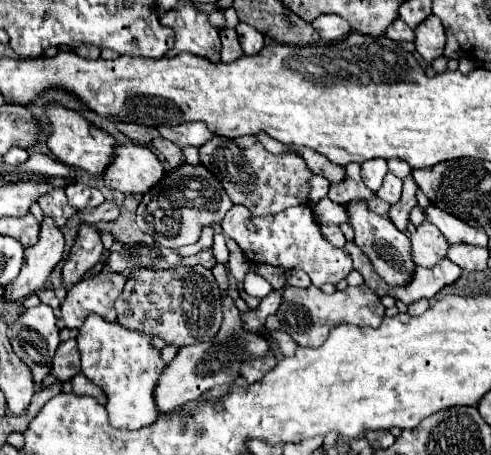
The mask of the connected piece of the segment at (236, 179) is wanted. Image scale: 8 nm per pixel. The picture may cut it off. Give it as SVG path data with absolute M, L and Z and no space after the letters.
M214 136L200 148L200 162L216 172L224 190L234 204L244 204L254 216L278 214L288 206L306 204L308 176L312 174L304 160L294 154L272 154L256 140L256 136L226 138Z

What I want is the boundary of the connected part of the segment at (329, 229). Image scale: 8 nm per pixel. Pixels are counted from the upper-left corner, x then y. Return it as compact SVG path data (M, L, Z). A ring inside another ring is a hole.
M324 224L324 226L322 226L322 236L324 236L330 244L334 244L336 248L344 248L344 244L346 244L346 238L344 238L344 234L340 232L338 226Z

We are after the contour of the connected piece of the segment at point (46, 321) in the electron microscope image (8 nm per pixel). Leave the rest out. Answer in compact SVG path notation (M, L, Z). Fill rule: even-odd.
M38 304L24 310L24 314L10 326L8 336L14 352L30 366L36 388L40 390L40 382L50 372L56 346L60 344L52 308L48 304Z

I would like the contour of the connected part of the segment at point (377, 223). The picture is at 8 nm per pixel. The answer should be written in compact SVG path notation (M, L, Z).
M352 200L350 204L346 204L346 210L348 210L348 224L356 232L354 244L372 260L376 272L392 286L406 284L414 272L408 236L404 232L400 232L388 216L380 216L380 214L372 212L364 200Z

